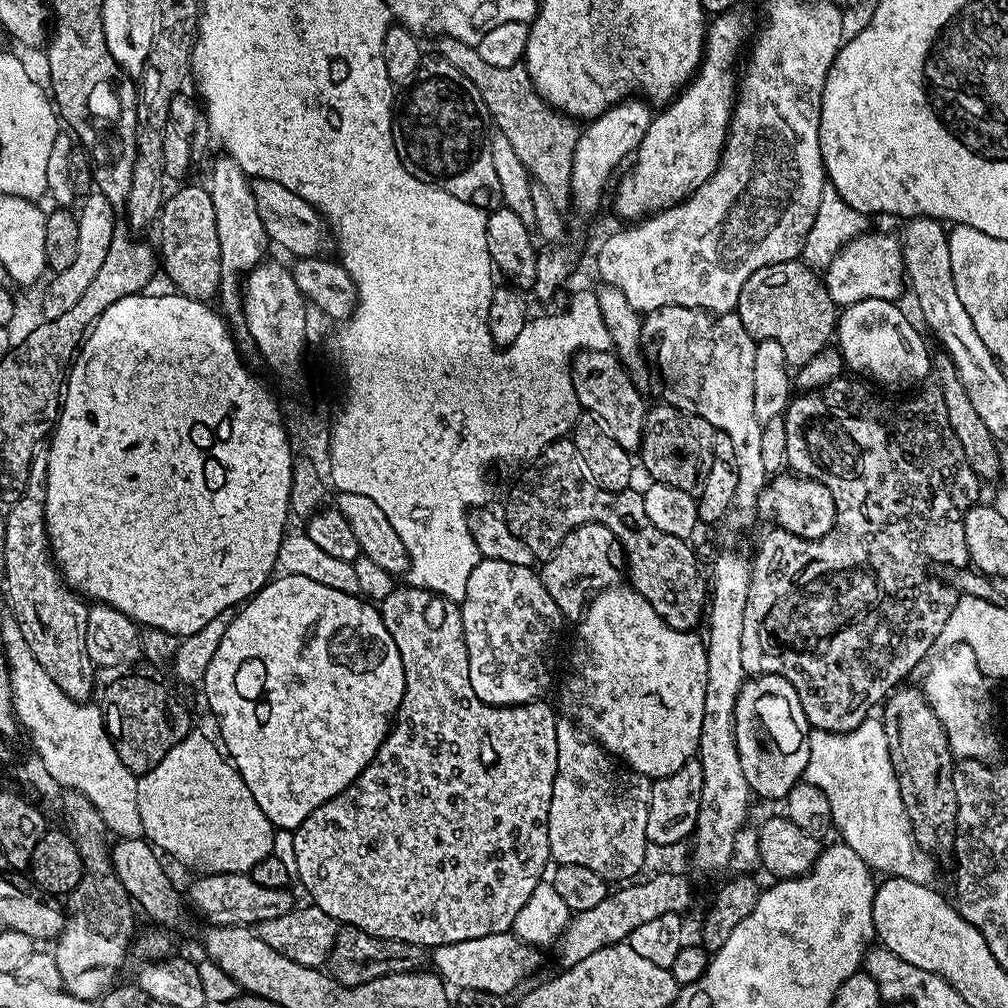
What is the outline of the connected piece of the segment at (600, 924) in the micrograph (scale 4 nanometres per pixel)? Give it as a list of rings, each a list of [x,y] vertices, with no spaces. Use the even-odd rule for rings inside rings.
[[[660,872],[649,880],[643,880],[617,887],[620,888],[617,892],[616,889],[609,891],[606,899],[598,902],[598,906],[575,913],[569,919],[558,941],[561,969],[582,962],[582,958],[594,954],[594,950],[602,950],[611,944],[627,941],[630,933],[638,930],[642,922],[648,922],[670,912],[687,913],[687,908],[692,904],[692,888],[688,885],[686,877],[679,876],[676,872]],[[640,882],[641,884],[636,884]]]

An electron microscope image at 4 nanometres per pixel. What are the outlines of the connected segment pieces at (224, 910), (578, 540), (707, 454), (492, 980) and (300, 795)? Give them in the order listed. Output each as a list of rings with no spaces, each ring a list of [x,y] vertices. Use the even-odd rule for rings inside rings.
[[[212,872],[200,874],[196,881],[188,888],[186,900],[196,907],[196,912],[209,925],[221,928],[222,926],[258,926],[270,918],[282,918],[282,914],[297,907],[298,900],[291,896],[288,888],[267,888],[258,886],[251,875],[243,872]]]
[[[588,523],[579,525],[566,534],[553,556],[542,564],[538,575],[546,586],[546,594],[554,598],[554,606],[558,606],[561,616],[576,618],[583,613],[588,601],[596,593],[621,583],[620,570],[622,574],[620,541],[606,526]]]
[[[667,402],[657,408],[649,407],[644,421],[644,438],[638,449],[638,460],[653,476],[655,483],[668,488],[699,493],[700,487],[710,478],[714,462],[714,442],[718,438],[716,429],[701,416],[691,415]]]
[[[511,931],[486,934],[486,938],[470,938],[466,942],[450,942],[431,949],[430,964],[441,980],[453,989],[486,990],[507,997],[540,964],[535,947],[524,943]]]
[[[287,574],[277,577],[277,580],[270,581],[240,613],[237,611],[233,615],[226,634],[222,634],[222,642],[218,642],[214,658],[210,658],[210,666],[206,666],[202,689],[204,688],[204,696],[208,699],[209,710],[218,718],[221,736],[219,739],[222,744],[224,739],[223,747],[236,771],[246,782],[250,794],[254,794],[254,802],[258,802],[266,818],[277,829],[294,830],[302,822],[306,822],[306,818],[310,818],[314,809],[349,788],[361,770],[376,757],[380,743],[391,729],[402,702],[404,671],[400,665],[398,646],[394,646],[394,638],[390,638],[390,634],[384,631],[380,609],[375,603],[359,595],[342,594],[342,590],[330,590],[330,586],[322,586],[322,582],[313,582],[311,578]]]

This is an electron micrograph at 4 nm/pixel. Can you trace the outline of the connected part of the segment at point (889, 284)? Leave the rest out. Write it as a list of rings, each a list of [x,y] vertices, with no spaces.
[[[869,230],[848,241],[832,261],[828,263],[822,279],[837,306],[857,304],[870,298],[895,301],[900,287],[905,287],[904,249],[901,241],[888,232]]]

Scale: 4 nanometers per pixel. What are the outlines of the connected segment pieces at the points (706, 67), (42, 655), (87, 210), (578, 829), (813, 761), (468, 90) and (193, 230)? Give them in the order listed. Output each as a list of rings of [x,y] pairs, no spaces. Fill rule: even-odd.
[[[740,10],[719,13],[713,20],[706,28],[704,59],[696,75],[675,100],[653,115],[646,138],[634,153],[632,169],[616,188],[616,212],[624,222],[639,222],[665,208],[676,207],[706,183],[720,164],[738,95],[738,76],[732,71],[736,55],[749,36],[748,20]]]
[[[37,454],[32,458],[28,468],[28,481],[24,483],[24,491],[11,501],[8,517],[3,517],[6,526],[6,546],[2,550],[4,556],[4,584],[8,587],[8,604],[10,614],[18,622],[22,630],[22,638],[30,645],[30,654],[38,658],[38,666],[50,674],[56,683],[70,698],[84,702],[89,699],[92,687],[96,684],[97,673],[90,654],[86,650],[86,618],[89,605],[73,589],[64,583],[64,577],[52,555],[52,546],[48,543],[48,527],[44,513],[44,491],[48,477],[47,455]]]
[[[93,190],[83,197],[84,204],[78,211],[78,255],[66,270],[55,273],[44,292],[44,320],[56,320],[60,315],[66,314],[66,310],[78,306],[78,298],[86,294],[90,282],[98,278],[98,270],[102,270],[102,264],[106,262],[106,254],[110,254],[112,245],[117,239],[116,216],[114,206],[98,190]],[[116,236],[116,237],[115,237]]]
[[[571,719],[556,722],[558,734],[558,770],[554,774],[554,794],[550,798],[548,815],[548,855],[556,864],[586,866],[609,882],[628,882],[641,875],[644,855],[650,851],[646,838],[646,814],[650,806],[653,781],[640,772],[633,772],[617,762],[591,736],[585,734]]]
[[[880,718],[863,720],[849,732],[827,732],[821,728],[809,731],[808,745],[810,754],[806,762],[803,783],[818,786],[830,802],[830,814],[834,828],[840,831],[839,839],[862,858],[869,868],[885,877],[897,876],[910,878],[910,882],[931,885],[936,876],[933,857],[927,852],[918,850],[912,836],[911,823],[903,808],[902,795],[899,794],[898,782],[895,780],[894,767],[891,766],[890,750],[887,748],[886,730]]]
[[[432,54],[429,60],[428,57],[421,59],[418,74],[403,96],[404,101],[401,104],[399,101],[392,118],[392,136],[396,139],[402,166],[406,166],[414,178],[446,190],[446,194],[454,194],[454,198],[462,198],[462,202],[470,202],[470,206],[495,209],[501,203],[500,187],[490,158],[490,117],[482,102],[482,94],[478,94],[478,86],[440,55]]]
[[[185,183],[181,192],[165,199],[158,217],[160,244],[158,256],[162,261],[162,272],[172,279],[172,284],[181,296],[192,300],[211,301],[220,291],[220,243],[218,226],[214,216],[214,202],[207,187]]]

